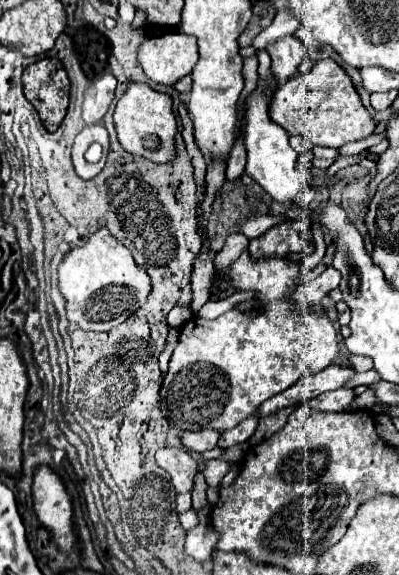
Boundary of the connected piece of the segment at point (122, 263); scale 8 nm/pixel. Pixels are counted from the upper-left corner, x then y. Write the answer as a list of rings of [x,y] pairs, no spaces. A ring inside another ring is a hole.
[[[107,228],[97,230],[79,248],[65,254],[59,266],[59,290],[67,300],[67,318],[83,330],[105,332],[121,324],[151,294],[149,274],[135,262],[131,252],[109,234]]]

